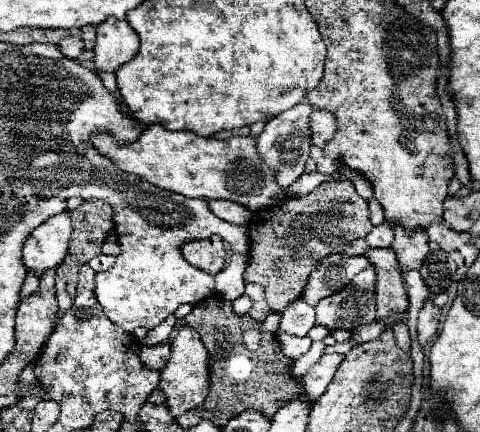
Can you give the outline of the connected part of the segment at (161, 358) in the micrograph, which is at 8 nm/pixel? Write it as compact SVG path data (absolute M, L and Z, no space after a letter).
M163 343L163 345L157 345L157 347L143 347L141 349L141 361L149 369L163 369L165 363L169 361L169 355L171 355L169 343Z

